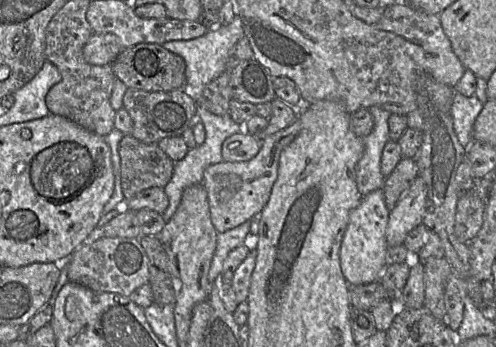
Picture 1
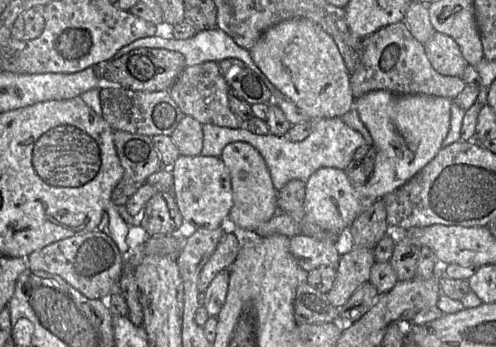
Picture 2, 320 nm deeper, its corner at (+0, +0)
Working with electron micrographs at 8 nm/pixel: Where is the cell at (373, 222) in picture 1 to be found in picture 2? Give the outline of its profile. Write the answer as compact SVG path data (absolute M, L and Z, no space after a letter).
M376 90L371 91L355 100L354 103L354 110L357 111L360 120L363 122L365 127L368 129L371 137L372 137L372 146L375 147L377 150L376 161L374 166L374 171L367 182L360 186L354 186L350 179L348 178L347 174L344 170L333 168L333 167L323 167L318 169L314 172L310 178L305 182L305 200L304 200L304 209L303 209L303 217L300 222L295 221L291 215L287 213L277 212L273 218L262 225L260 225L254 232L261 236L271 236L274 234L282 234L288 236L289 238L294 237L296 235L304 234L304 233L317 233L317 232L328 232L336 237L346 233L346 231L350 228L354 220L357 216L368 206L372 205L378 199L382 199L385 195L393 192L394 190L398 189L399 187L406 184L412 177L414 177L419 171L421 171L440 151L442 148L442 143L446 138L449 129L450 129L450 117L451 117L451 105L452 100L444 97L437 97L437 96L428 96L428 95L397 95L391 93L386 90Z

